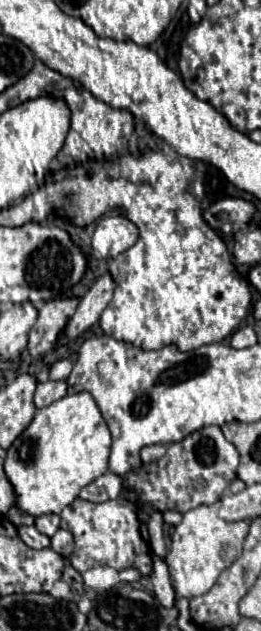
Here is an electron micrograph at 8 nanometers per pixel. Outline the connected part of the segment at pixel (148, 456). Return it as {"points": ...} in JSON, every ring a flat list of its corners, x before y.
{"points":[[151,445,151,447,145,447,145,449,141,451,141,459,143,459,143,463,157,461,157,459,161,459,161,457,165,455,165,451,167,451,165,445]]}

